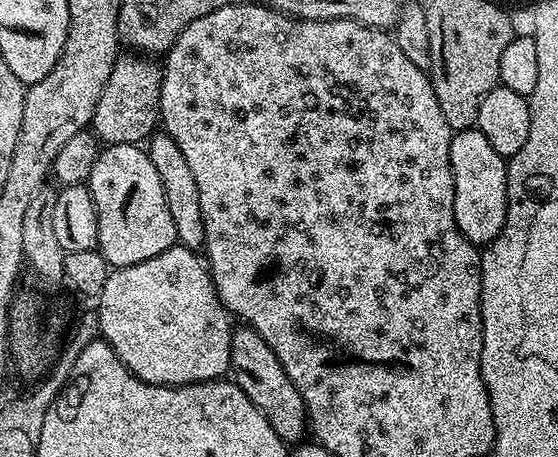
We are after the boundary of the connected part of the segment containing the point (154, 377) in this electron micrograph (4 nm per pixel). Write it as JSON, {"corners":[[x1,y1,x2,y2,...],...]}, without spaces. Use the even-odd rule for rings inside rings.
{"corners":[[175,243,169,250,161,250,154,258,145,258,145,262,137,262,133,266,116,268,108,271,107,281,97,298,97,309,100,316,100,337,106,340,107,345,114,350,117,358,137,378,141,378,150,384,200,384,206,380,217,380,226,377,231,370,231,334,233,331,233,320,222,302,219,301,219,291,211,280,210,271,202,259,199,260,194,251,184,248,182,244]]}

